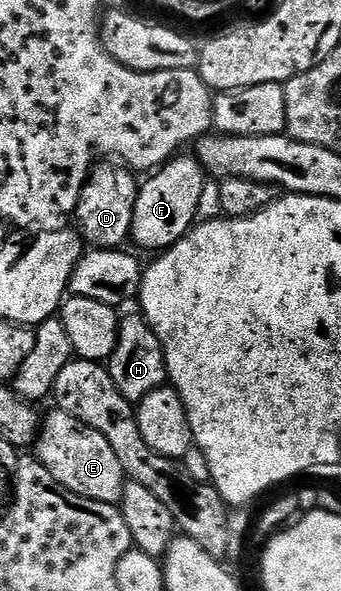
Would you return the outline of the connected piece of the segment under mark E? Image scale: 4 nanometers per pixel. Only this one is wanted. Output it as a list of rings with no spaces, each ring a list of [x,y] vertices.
[[[52,409],[48,416],[45,414],[34,444],[34,454],[50,473],[50,477],[54,477],[58,485],[66,485],[70,493],[115,504],[119,504],[124,496],[126,476],[122,461],[118,461],[110,441],[106,441],[106,437],[102,437],[98,429],[90,429],[90,425],[86,425],[75,415],[59,409]]]

